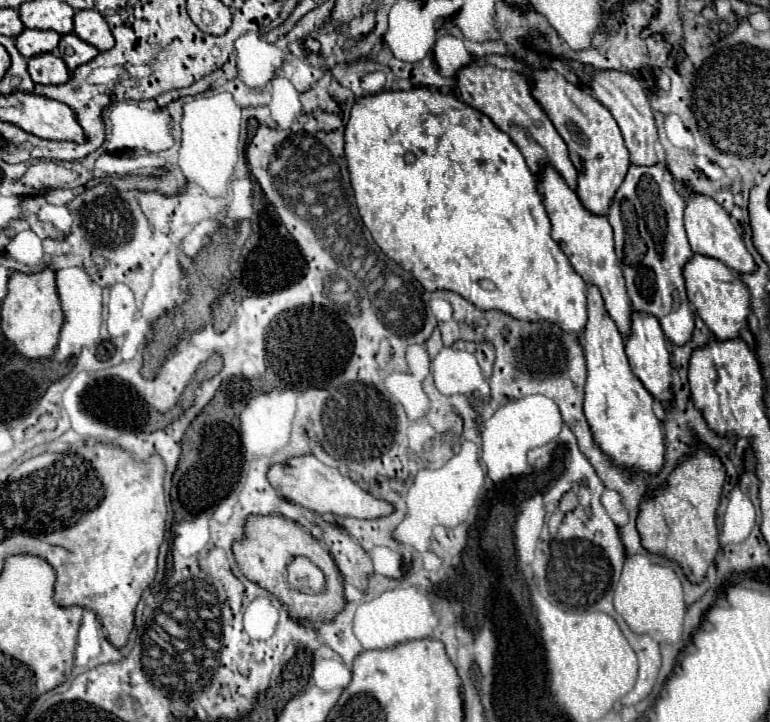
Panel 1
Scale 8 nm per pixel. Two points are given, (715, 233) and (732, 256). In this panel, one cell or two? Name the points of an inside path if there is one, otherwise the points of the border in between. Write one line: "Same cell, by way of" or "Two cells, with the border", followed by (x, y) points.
Same cell, by way of (718, 241), (723, 252)

